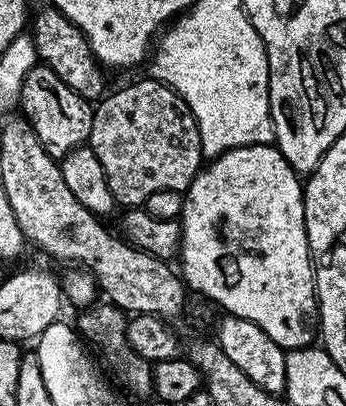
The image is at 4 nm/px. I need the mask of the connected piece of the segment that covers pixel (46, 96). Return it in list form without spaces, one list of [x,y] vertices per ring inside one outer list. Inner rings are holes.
[[[36,63],[25,75],[23,86],[17,98],[22,116],[31,125],[41,147],[50,157],[61,159],[69,151],[88,144],[93,127],[94,108],[81,95],[77,95],[47,65]]]

